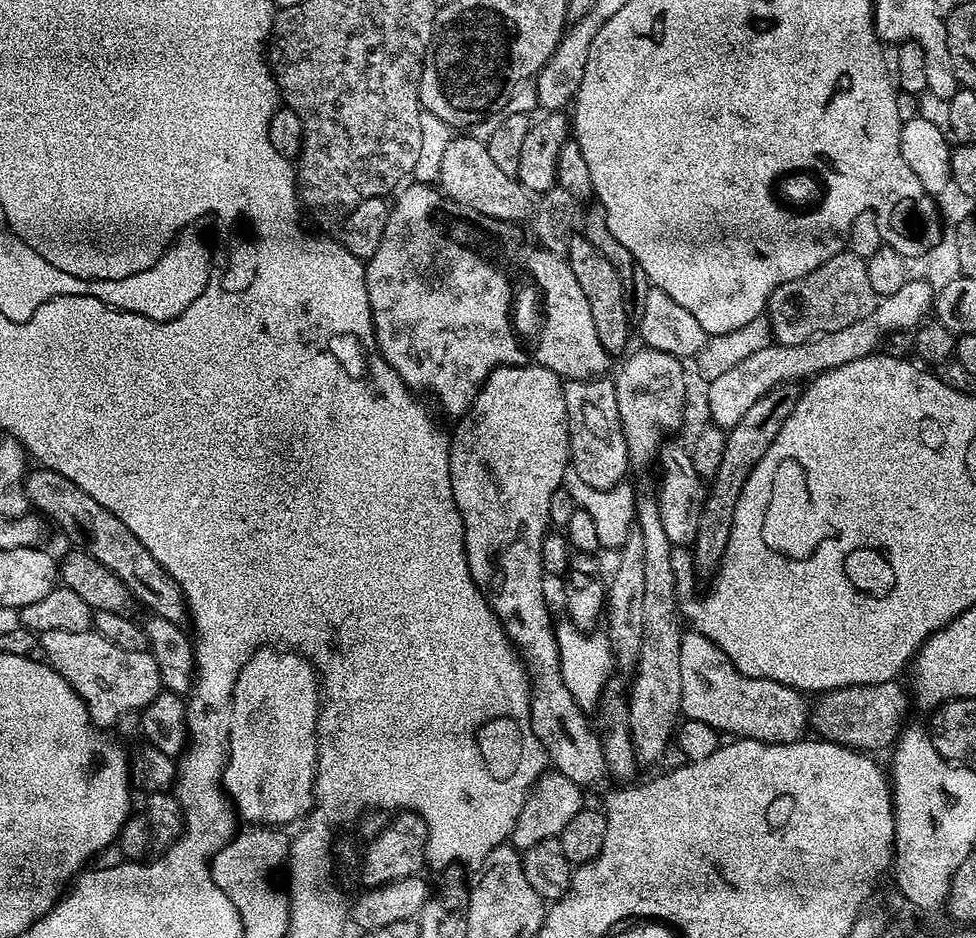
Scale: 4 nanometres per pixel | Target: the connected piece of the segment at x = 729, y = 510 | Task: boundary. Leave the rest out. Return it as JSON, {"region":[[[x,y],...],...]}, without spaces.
{"region":[[[797,383],[780,384],[754,402],[754,405],[746,410],[739,422],[729,429],[719,470],[709,483],[703,499],[697,536],[692,545],[692,552],[694,552],[692,564],[698,575],[713,577],[720,567],[720,561],[724,557],[729,536],[732,533],[734,510],[745,482],[752,473],[753,467],[765,456],[774,438],[781,432],[786,418],[790,416],[794,406],[800,400],[801,391]]]}

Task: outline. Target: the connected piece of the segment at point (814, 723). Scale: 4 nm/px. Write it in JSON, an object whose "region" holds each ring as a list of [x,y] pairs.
{"region":[[[888,680],[884,684],[880,684],[877,682],[857,682],[854,686],[850,686],[849,688],[834,688],[830,692],[825,692],[823,695],[819,697],[820,700],[815,701],[814,707],[810,712],[810,728],[813,733],[821,740],[829,740],[831,744],[837,744],[838,746],[842,746],[843,748],[854,748],[857,752],[867,752],[869,754],[875,753],[875,748],[884,748],[887,749],[889,745],[895,741],[896,737],[900,735],[902,729],[905,727],[906,721],[904,719],[908,716],[908,700],[910,704],[910,696],[906,691],[905,685],[904,688],[900,685],[900,682],[896,680]]]}

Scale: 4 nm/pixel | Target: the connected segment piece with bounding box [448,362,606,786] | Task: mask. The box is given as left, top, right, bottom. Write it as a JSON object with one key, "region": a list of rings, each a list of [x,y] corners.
{"region":[[[521,362],[519,364],[509,364],[495,368],[488,380],[480,387],[479,394],[474,398],[471,408],[464,413],[460,424],[456,428],[456,433],[451,433],[450,447],[448,450],[448,461],[450,462],[450,486],[454,490],[454,502],[458,506],[458,514],[462,518],[464,527],[464,553],[468,563],[468,573],[474,578],[478,590],[488,600],[488,605],[492,607],[492,613],[500,619],[500,624],[504,632],[508,635],[513,648],[516,649],[524,666],[528,670],[530,681],[530,710],[532,711],[532,729],[536,735],[536,741],[544,749],[545,757],[550,761],[551,767],[559,772],[561,776],[570,778],[581,786],[592,784],[600,775],[605,775],[606,765],[603,759],[592,757],[592,732],[588,729],[588,720],[585,709],[580,708],[576,699],[570,694],[570,690],[564,685],[562,670],[560,669],[560,647],[556,641],[556,630],[554,619],[548,613],[548,600],[544,597],[544,583],[546,577],[542,566],[542,542],[544,537],[549,535],[550,523],[550,498],[554,492],[561,487],[563,482],[563,471],[570,464],[570,453],[568,450],[568,415],[566,414],[566,402],[564,401],[564,384],[561,377],[555,376],[549,368],[542,368],[535,362]]]}

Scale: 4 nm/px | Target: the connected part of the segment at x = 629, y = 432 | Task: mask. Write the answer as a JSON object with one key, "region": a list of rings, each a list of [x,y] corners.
{"region":[[[653,348],[643,349],[640,364],[624,364],[614,376],[618,414],[622,418],[622,430],[626,434],[628,459],[633,465],[648,464],[657,459],[667,432],[672,432],[684,420],[684,399],[688,396],[688,384],[684,381],[681,357],[671,356]]]}

